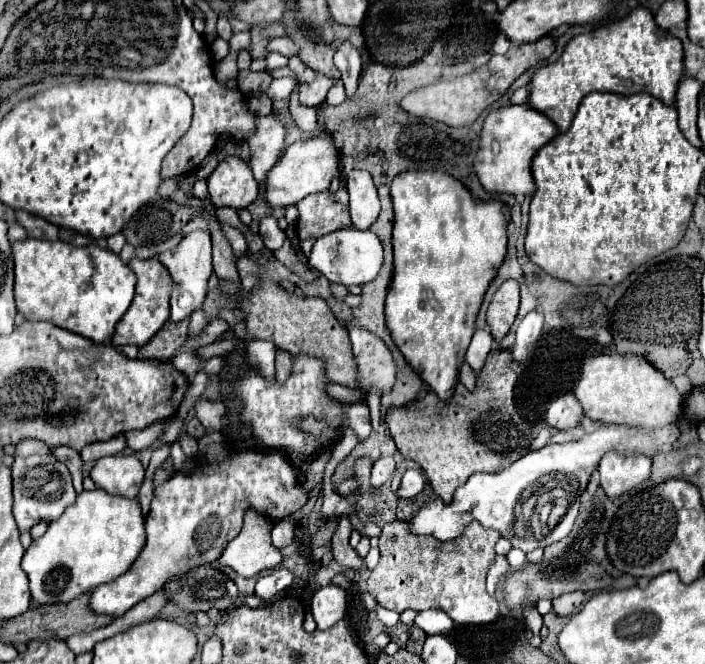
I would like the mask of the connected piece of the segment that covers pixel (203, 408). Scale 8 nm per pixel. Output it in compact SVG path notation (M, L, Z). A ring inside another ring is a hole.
M196 400L192 406L192 412L200 418L204 428L208 432L220 430L222 428L222 418L226 414L224 402L206 402L206 400Z

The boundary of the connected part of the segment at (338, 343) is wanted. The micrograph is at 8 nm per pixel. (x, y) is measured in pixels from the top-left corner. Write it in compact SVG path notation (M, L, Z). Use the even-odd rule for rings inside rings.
M264 280L250 292L248 298L242 300L242 312L246 312L248 340L272 340L276 348L290 354L304 352L328 360L328 378L336 384L356 388L356 364L350 352L346 326L334 318L332 310L322 298L290 294L274 280Z

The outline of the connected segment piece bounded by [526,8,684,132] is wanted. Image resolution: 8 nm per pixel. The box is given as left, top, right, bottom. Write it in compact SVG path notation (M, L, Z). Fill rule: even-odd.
M636 8L624 20L574 36L554 64L546 64L534 72L526 104L550 118L558 132L570 128L580 100L596 90L616 94L648 92L664 104L672 104L678 80L682 78L682 56L682 42L658 28L650 10ZM624 78L632 80L632 84L626 86Z

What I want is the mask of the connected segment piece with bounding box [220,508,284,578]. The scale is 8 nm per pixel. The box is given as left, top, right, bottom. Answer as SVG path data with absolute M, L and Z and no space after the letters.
M248 508L246 514L244 514L244 526L242 526L242 532L226 546L224 554L220 556L220 562L234 568L240 576L256 576L260 574L262 570L270 570L270 568L276 568L282 564L282 552L278 548L272 546L270 542L270 536L266 534L266 516L256 512L254 508Z

